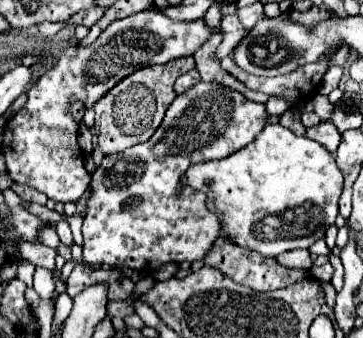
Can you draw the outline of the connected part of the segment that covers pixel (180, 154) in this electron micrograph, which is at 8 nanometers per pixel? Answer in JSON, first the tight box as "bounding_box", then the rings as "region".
{"bounding_box":[82,83,266,275],"region":[[[198,83],[196,87],[190,87],[186,93],[178,95],[166,111],[162,125],[148,141],[112,155],[104,155],[102,163],[92,173],[92,191],[82,225],[84,263],[128,265],[150,275],[166,263],[204,259],[220,235],[220,223],[218,217],[206,209],[206,197],[194,189],[190,191],[188,187],[182,187],[180,177],[194,163],[224,159],[226,155],[246,147],[264,129],[266,117],[264,103],[254,103],[242,93],[218,83]]]}

